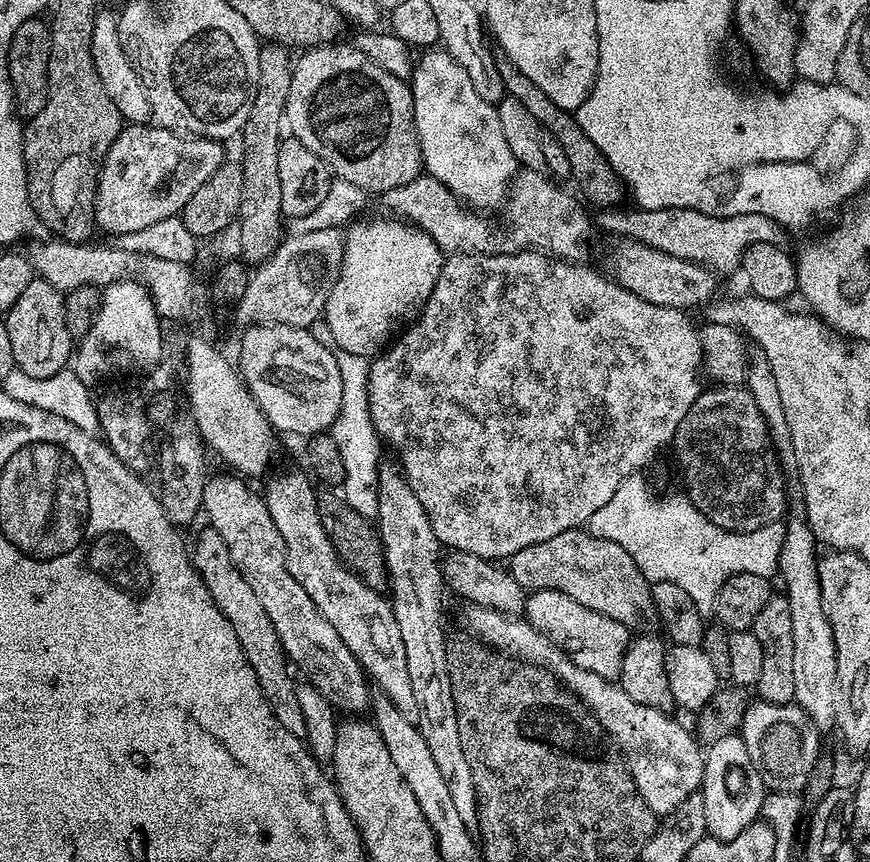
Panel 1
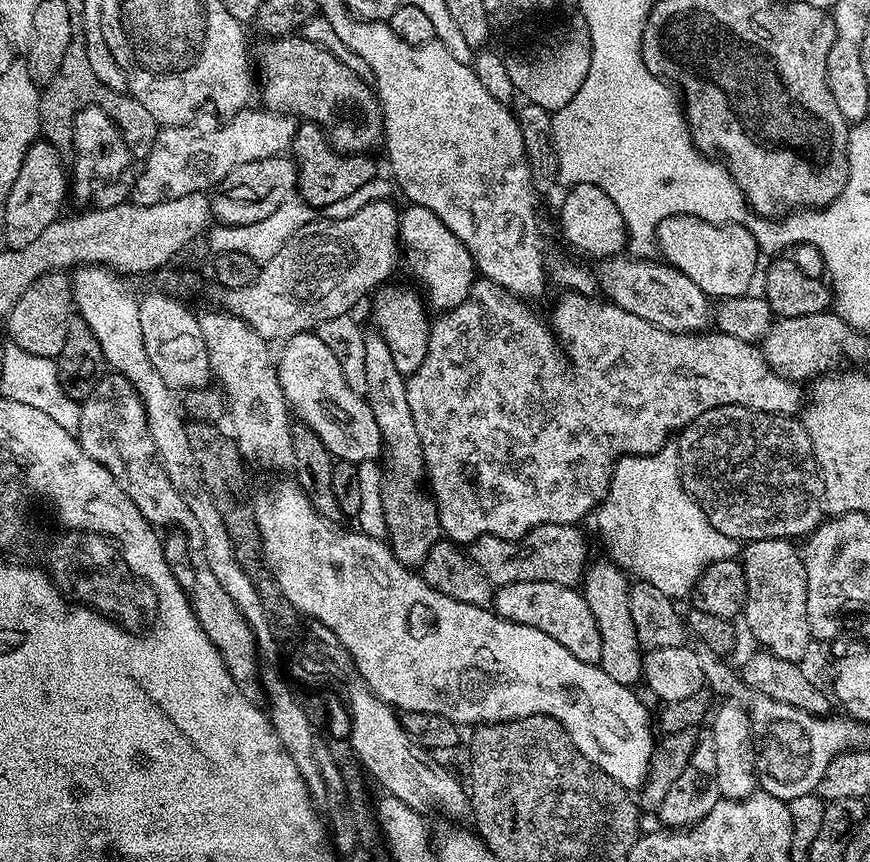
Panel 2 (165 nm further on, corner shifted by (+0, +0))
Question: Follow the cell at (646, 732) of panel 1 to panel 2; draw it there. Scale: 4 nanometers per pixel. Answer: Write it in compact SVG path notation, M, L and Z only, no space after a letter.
M289 482L289 484L280 484L276 488L276 493L271 496L268 492L260 492L254 499L252 504L252 510L256 515L256 522L258 524L258 530L260 531L260 539L264 541L264 562L268 565L268 570L272 576L278 582L278 586L282 590L282 594L289 602L291 602L293 608L300 613L301 617L307 618L309 621L319 622L325 624L333 634L338 638L338 642L346 651L350 654L350 658L354 662L357 672L360 673L362 679L366 682L369 692L373 692L376 697L384 704L391 704L393 709L399 710L401 713L406 712L429 712L430 714L438 714L442 718L455 722L457 725L465 726L464 724L472 724L471 726L479 726L481 724L505 724L511 720L521 720L522 718L530 718L531 716L549 716L554 718L560 725L566 730L566 734L570 738L570 742L586 757L589 762L595 766L598 770L602 770L610 778L614 778L614 782L618 782L622 787L629 790L639 790L644 786L644 779L648 773L648 767L650 766L650 758L654 749L654 739L652 740L652 728L654 732L654 720L648 717L648 708L635 696L633 689L627 684L622 682L614 682L614 678L610 678L610 674L606 674L600 669L599 664L587 664L582 662L578 658L574 658L574 654L570 654L570 650L566 650L566 646L562 646L562 642L554 642L554 638L550 634L542 634L542 630L534 630L534 626L522 626L516 622L510 622L504 620L501 616L496 615L495 611L491 607L479 608L478 606L470 606L466 602L458 602L454 598L450 598L446 594L438 594L438 590L434 590L427 582L425 582L423 575L417 574L413 569L406 567L405 564L400 564L398 558L393 554L391 547L384 540L379 540L373 536L368 536L365 532L359 530L353 530L353 532L347 532L344 528L339 528L339 523L327 520L319 516L314 510L314 506L308 501L308 496L300 489L300 485L295 482Z

